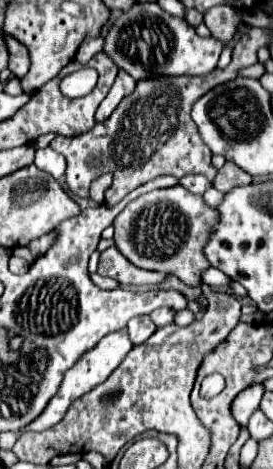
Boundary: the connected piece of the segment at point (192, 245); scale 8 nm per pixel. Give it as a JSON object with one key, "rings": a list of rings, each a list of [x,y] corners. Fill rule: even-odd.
{"rings":[[[181,185],[169,189],[157,189],[131,201],[113,221],[115,247],[139,269],[161,271],[177,275],[187,287],[201,285],[201,273],[211,267],[203,249],[211,239],[213,225],[219,223],[219,211],[205,205],[201,195],[193,195]],[[137,223],[151,223],[151,241],[159,241],[163,235],[171,243],[151,243],[151,255],[143,253],[137,245]]]}

